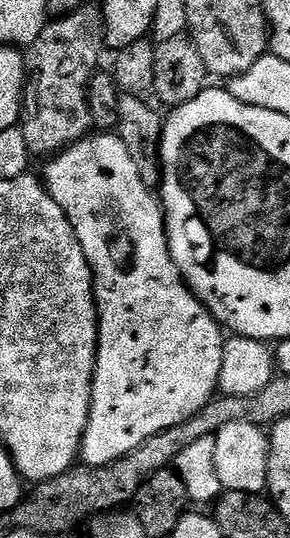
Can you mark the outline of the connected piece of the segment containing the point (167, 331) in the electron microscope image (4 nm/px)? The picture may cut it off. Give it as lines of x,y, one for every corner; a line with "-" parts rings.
89,134
77,144
71,144
63,152
51,157
44,168
43,183
48,189
48,193
62,206
82,250
86,254
88,263
92,266
92,278
94,281
94,291
96,293
96,318
100,326
100,341
96,343
96,373
92,375
92,401
90,402
90,414
86,422
84,437
80,443
79,459
88,466
106,466
142,446
146,438
154,438
154,434
162,434
162,430
170,430
170,426
178,426
198,410
202,410
217,395
220,386
220,375
222,374
222,354
224,353
225,333
207,306
196,297
192,289
185,284
180,272
176,269
176,264
172,260
172,255
168,249
168,232
164,228
164,209
157,197
152,192
149,185
142,178
134,158
130,158
130,150
120,137
115,134

